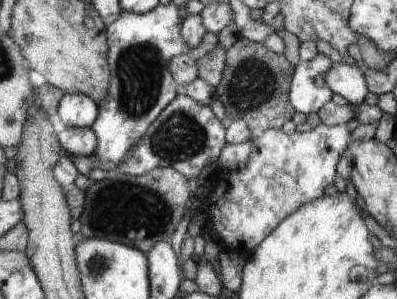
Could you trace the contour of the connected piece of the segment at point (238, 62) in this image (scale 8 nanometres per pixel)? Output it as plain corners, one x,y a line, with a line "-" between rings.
238,36
236,39
225,51
225,66
215,94
223,105
228,121
245,120
251,136
257,138
266,130
281,128
281,124
289,120
287,78
291,78
293,66
287,62
287,58
283,58
283,53
271,56
262,42
249,42
247,38

